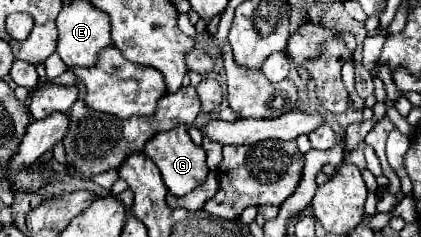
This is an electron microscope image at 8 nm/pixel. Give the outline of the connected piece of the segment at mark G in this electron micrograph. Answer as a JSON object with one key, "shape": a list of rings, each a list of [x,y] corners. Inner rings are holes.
{"shape":[[[177,124],[173,130],[167,130],[167,132],[157,132],[157,136],[153,136],[145,144],[143,152],[161,170],[165,186],[175,196],[193,192],[209,174],[209,170],[205,168],[205,150],[191,140],[191,136],[187,134],[187,128],[183,124]]]}

